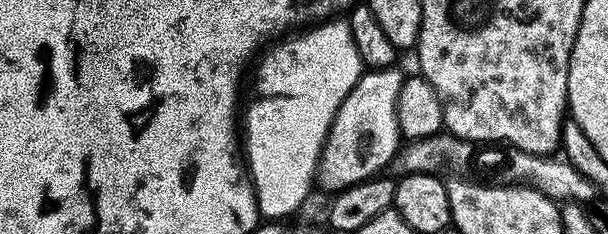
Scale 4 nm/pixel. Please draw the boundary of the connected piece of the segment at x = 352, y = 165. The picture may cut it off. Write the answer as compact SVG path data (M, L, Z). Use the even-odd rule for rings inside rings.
M399 67L381 72L365 71L364 77L354 86L350 98L342 102L338 118L328 135L318 173L319 191L335 194L358 186L367 180L377 179L388 170L402 151L398 100L406 79Z

